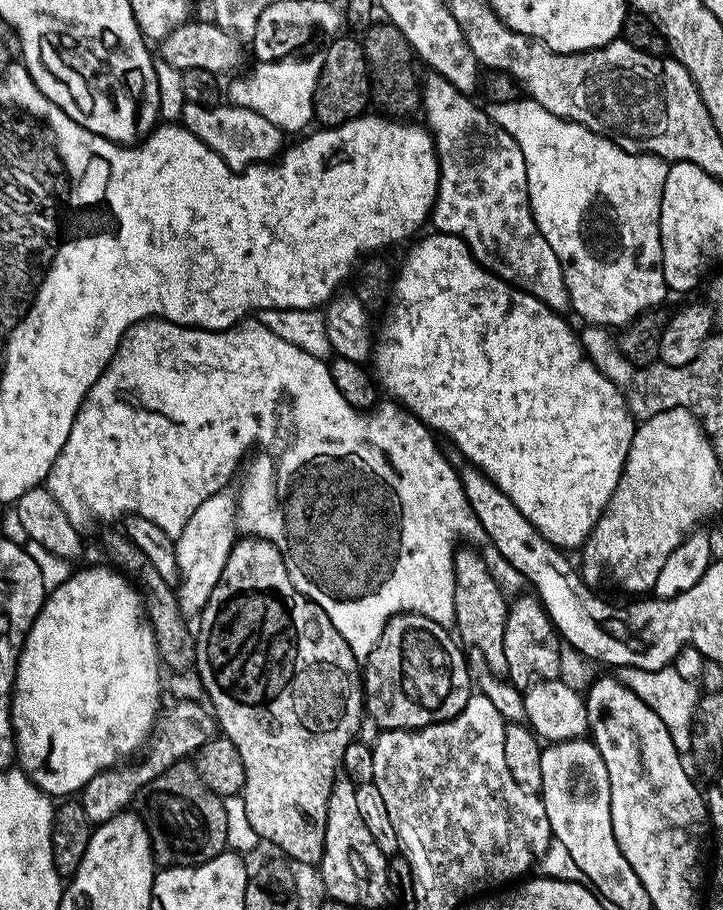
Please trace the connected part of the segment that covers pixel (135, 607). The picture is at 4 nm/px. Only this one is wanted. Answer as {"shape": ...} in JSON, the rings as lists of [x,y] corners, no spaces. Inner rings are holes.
{"shape":[[[111,567],[105,568],[84,568],[81,572],[73,571],[66,578],[66,582],[62,582],[62,586],[58,586],[52,592],[47,593],[44,598],[44,604],[40,607],[40,613],[34,618],[34,622],[30,626],[28,635],[24,638],[24,648],[20,651],[20,661],[16,664],[16,684],[12,687],[12,733],[16,739],[16,759],[15,763],[23,770],[23,772],[35,782],[41,790],[50,798],[64,798],[69,794],[79,793],[80,789],[86,786],[86,782],[90,782],[90,778],[94,778],[94,774],[105,770],[112,770],[121,762],[127,761],[129,758],[141,751],[148,743],[148,737],[152,735],[152,728],[156,725],[156,718],[162,711],[162,703],[160,704],[160,688],[162,692],[162,676],[160,680],[160,672],[162,673],[162,665],[160,662],[160,652],[156,649],[156,636],[152,633],[152,626],[148,623],[144,615],[144,606],[142,603],[141,593],[138,591],[137,585],[129,581],[123,572]]]}

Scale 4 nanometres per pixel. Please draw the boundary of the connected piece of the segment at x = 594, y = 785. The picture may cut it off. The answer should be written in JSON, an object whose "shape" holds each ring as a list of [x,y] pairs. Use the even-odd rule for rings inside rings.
{"shape":[[[591,739],[558,740],[543,749],[539,795],[543,799],[553,837],[566,846],[574,862],[583,865],[584,856],[596,860],[592,864],[592,872],[600,880],[624,880],[632,876],[632,867],[622,858],[616,858],[620,851],[612,838],[610,774],[606,774],[606,762],[602,762],[602,754]],[[604,852],[616,858],[612,865],[600,860]]]}

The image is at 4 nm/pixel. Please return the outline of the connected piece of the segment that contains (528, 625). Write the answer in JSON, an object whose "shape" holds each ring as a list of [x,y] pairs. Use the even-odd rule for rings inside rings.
{"shape":[[[517,595],[508,605],[504,635],[507,679],[517,686],[527,686],[537,680],[559,680],[562,651],[560,633],[550,622],[546,610],[540,605],[535,595],[524,595]]]}

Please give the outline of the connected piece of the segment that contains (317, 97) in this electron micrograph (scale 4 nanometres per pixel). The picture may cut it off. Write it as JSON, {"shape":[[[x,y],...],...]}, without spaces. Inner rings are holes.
{"shape":[[[337,35],[333,39],[337,40],[322,52],[324,61],[318,74],[318,82],[314,86],[313,98],[314,120],[320,126],[335,126],[350,122],[356,116],[365,115],[367,108],[364,107],[369,107],[370,104],[372,87],[363,43],[355,35],[344,35]]]}

